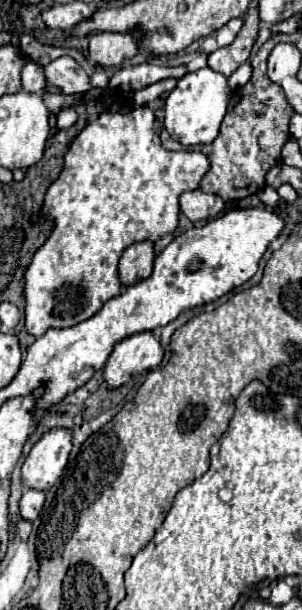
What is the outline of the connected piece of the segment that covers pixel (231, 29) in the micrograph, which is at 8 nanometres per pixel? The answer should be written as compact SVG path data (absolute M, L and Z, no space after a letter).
M230 20L228 24L224 24L224 26L216 32L218 46L228 46L228 44L232 44L232 40L236 38L240 26L242 26L242 20Z

